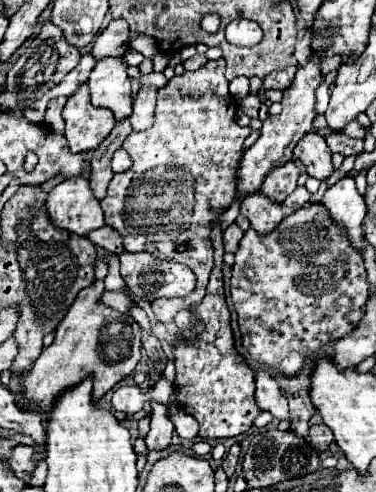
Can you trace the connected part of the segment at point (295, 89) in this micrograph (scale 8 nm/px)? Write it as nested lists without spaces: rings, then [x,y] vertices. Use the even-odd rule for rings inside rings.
[[[312,55],[308,59],[308,63],[298,67],[292,85],[288,89],[284,89],[284,95],[282,95],[282,101],[280,101],[282,103],[282,113],[280,115],[270,115],[262,123],[258,141],[250,149],[246,149],[244,155],[242,155],[242,161],[238,165],[238,177],[240,177],[238,189],[240,189],[242,197],[260,189],[260,185],[264,181],[264,175],[268,173],[270,167],[276,167],[276,165],[282,165],[282,163],[290,161],[294,145],[302,139],[304,133],[312,131],[312,121],[316,117],[316,89],[320,87],[322,81],[324,81],[324,75],[320,71],[318,57]]]

